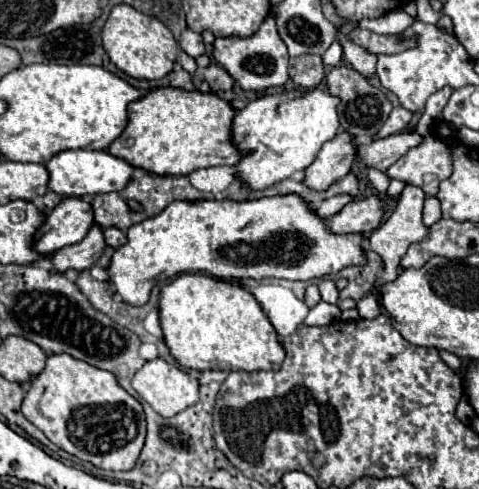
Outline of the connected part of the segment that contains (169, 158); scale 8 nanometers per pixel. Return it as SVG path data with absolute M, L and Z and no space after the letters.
M157 88L143 98L135 100L129 104L129 124L123 130L123 134L109 146L109 152L117 158L127 160L135 168L145 168L153 174L165 176L165 174L191 174L193 170L199 168L209 168L209 166L223 166L223 164L239 164L241 160L241 150L237 148L231 132L231 118L235 116L235 108L231 102L225 98L217 96L215 92L187 92L181 88Z

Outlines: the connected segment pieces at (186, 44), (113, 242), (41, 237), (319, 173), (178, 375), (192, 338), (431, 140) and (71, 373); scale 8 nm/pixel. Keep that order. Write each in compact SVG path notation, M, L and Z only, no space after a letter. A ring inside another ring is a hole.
M185 28L185 30L183 30L179 44L181 44L181 48L183 48L189 56L193 56L193 58L197 58L197 56L201 56L201 54L205 52L205 44L203 44L201 34L199 34L199 32L193 32L191 28Z
M105 228L105 242L113 248L119 248L127 242L127 236L119 228Z
M63 198L49 214L35 236L35 250L53 254L63 246L83 240L93 226L91 204L81 198Z
M339 130L335 138L323 144L315 162L305 170L305 184L309 188L323 190L329 188L335 180L347 176L357 158L357 146L353 140L355 138L349 132Z
M155 358L155 360L145 362L143 368L137 370L135 376L133 376L133 388L145 402L151 404L151 408L155 412L159 412L161 416L167 416L167 418L179 414L183 408L187 408L187 406L195 404L195 400L199 400L199 382L197 382L197 378L187 374L179 366L165 362L163 358Z
M181 274L161 288L159 318L171 356L193 370L279 370L285 348L267 314L243 286L205 274Z
M427 134L423 138L423 144L411 148L405 156L401 156L391 168L387 168L387 174L389 178L397 178L397 180L403 180L405 184L413 184L413 186L419 186L423 188L425 192L425 210L423 210L423 222L427 226L431 226L435 220L441 218L441 204L437 200L437 190L439 190L439 184L451 176L453 172L453 150L451 146L447 146L441 138L433 136L433 134Z
M65 352L51 354L47 358L43 372L31 380L21 408L23 408L23 414L27 416L27 420L31 420L31 424L35 424L55 446L63 448L65 452L69 452L81 460L95 464L99 468L105 468L105 470L131 470L135 466L139 452L143 448L143 442L145 442L145 412L143 412L143 406L139 404L139 400L135 400L129 392L125 392L119 386L115 374L95 368L83 360L75 360L73 356L69 356ZM63 406L67 408L67 414L59 412Z

